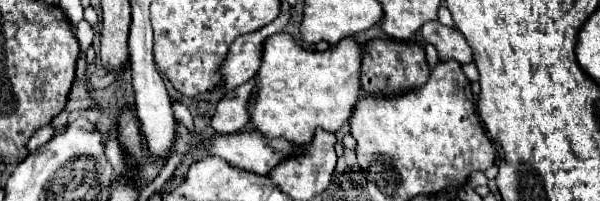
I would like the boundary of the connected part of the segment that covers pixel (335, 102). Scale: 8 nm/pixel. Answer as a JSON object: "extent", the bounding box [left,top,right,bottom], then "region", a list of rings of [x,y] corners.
{"extent":[249,32,363,144],"region":[[[279,32],[271,36],[265,42],[263,52],[263,64],[257,74],[257,86],[255,94],[249,98],[249,114],[251,122],[259,132],[265,132],[265,136],[281,136],[287,140],[301,140],[301,144],[309,144],[315,136],[317,128],[325,128],[329,132],[337,132],[343,124],[349,122],[351,112],[357,104],[357,96],[361,92],[361,56],[363,46],[353,38],[343,38],[325,52],[307,50],[295,40],[291,34]]]}

